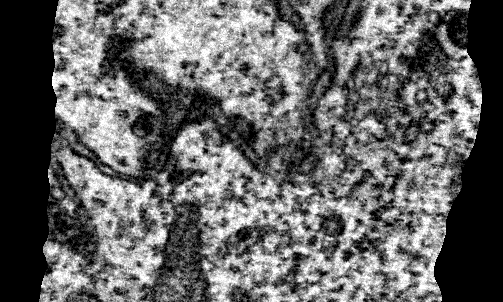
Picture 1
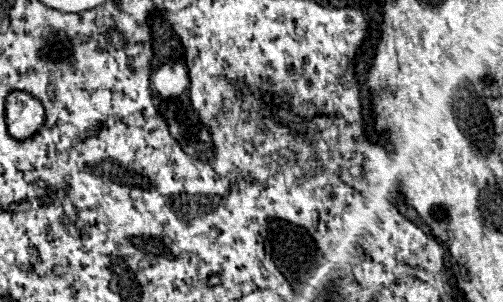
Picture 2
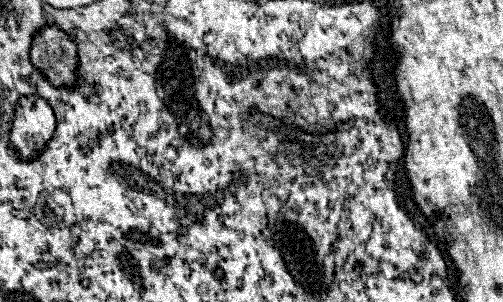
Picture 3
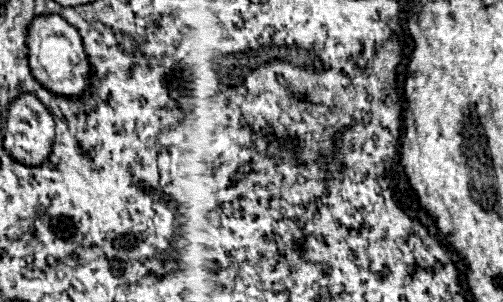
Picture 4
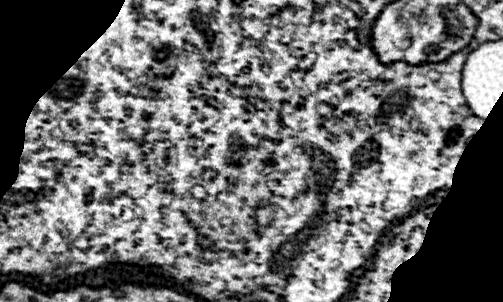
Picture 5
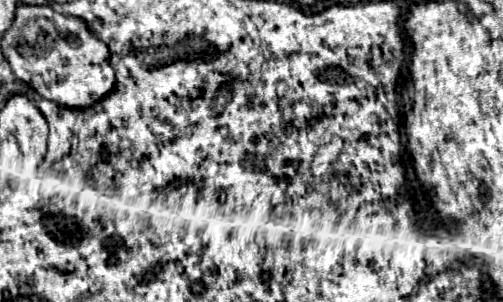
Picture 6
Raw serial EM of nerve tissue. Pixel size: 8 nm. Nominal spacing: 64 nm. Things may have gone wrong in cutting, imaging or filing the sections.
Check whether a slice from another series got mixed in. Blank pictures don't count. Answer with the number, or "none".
1

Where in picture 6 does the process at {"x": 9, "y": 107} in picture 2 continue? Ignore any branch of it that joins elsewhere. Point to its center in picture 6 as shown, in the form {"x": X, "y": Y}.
{"x": 23, "y": 135}

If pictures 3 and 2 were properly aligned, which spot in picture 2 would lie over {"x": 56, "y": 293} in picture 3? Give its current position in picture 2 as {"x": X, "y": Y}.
{"x": 46, "y": 300}

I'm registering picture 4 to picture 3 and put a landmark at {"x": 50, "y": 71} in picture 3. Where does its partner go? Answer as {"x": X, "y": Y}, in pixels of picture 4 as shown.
{"x": 49, "y": 68}

